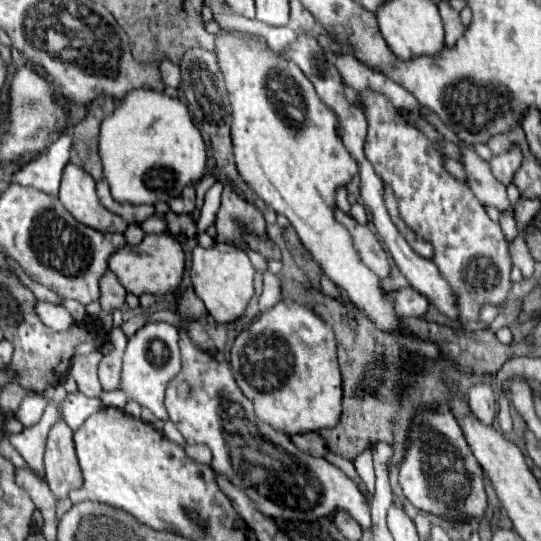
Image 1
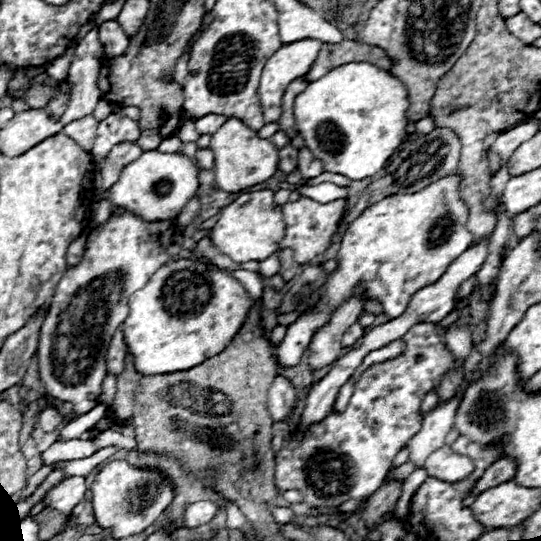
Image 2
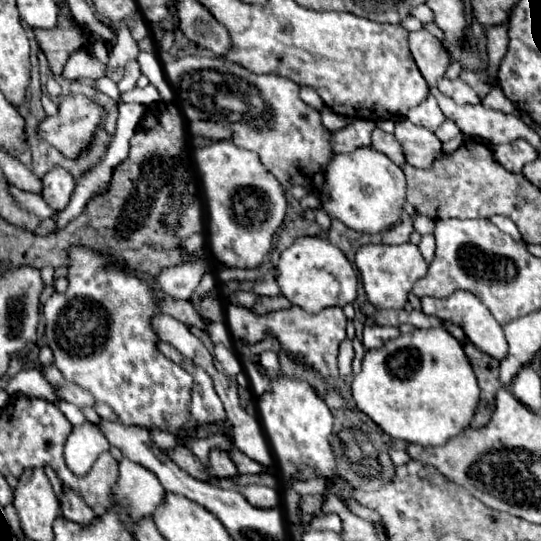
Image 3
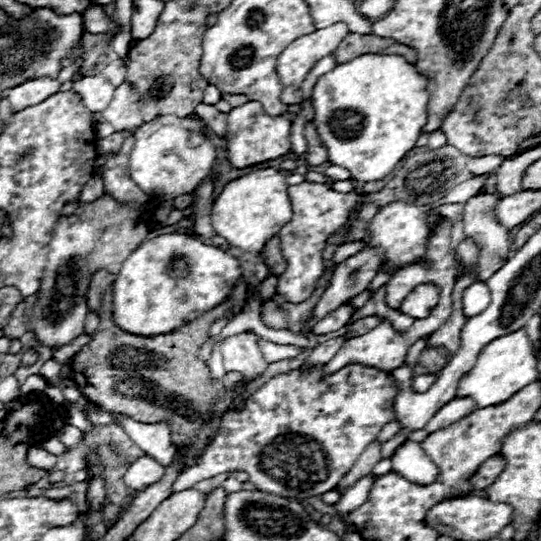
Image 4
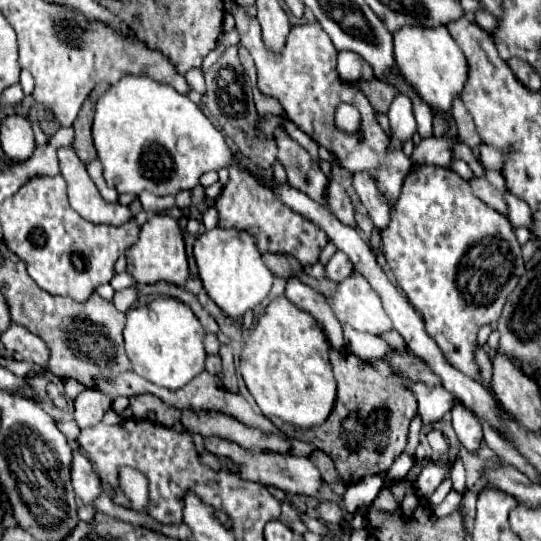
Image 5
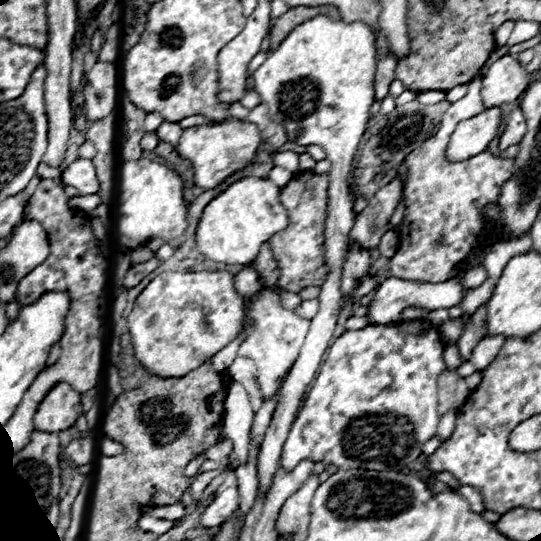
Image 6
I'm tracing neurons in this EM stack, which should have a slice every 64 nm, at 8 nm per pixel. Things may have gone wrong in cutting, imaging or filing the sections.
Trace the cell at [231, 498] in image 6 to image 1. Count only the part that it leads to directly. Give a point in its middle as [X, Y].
[482, 401]

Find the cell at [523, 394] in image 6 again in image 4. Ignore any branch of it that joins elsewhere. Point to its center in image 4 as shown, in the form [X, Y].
[391, 520]

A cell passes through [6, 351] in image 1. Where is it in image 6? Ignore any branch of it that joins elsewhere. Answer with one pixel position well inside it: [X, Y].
[101, 83]

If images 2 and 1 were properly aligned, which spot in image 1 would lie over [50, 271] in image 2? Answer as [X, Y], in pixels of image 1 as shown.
[205, 481]

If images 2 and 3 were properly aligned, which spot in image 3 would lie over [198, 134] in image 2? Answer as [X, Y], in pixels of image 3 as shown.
[417, 228]

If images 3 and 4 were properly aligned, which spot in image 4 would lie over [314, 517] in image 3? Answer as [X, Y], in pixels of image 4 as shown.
[489, 214]

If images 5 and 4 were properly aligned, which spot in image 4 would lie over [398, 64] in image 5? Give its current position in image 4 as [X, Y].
[486, 342]

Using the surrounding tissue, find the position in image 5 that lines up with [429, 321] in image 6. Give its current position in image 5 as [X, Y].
[412, 163]

